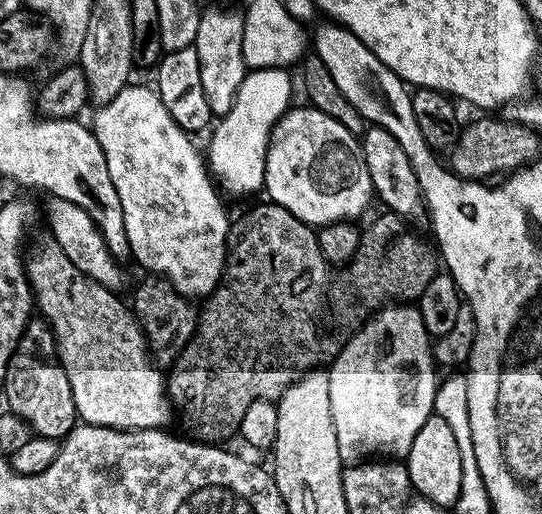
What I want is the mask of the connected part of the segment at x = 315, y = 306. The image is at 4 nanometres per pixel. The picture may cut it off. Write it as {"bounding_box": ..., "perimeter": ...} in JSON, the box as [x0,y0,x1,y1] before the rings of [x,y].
{"bounding_box":[165,200,441,444],"perimeter":[[[263,200],[260,206],[245,211],[236,222],[234,219],[227,231],[227,260],[223,264],[223,274],[219,277],[219,282],[214,290],[206,295],[205,301],[202,303],[202,305],[204,304],[203,310],[201,306],[197,314],[193,336],[189,340],[189,344],[185,344],[185,348],[174,362],[170,363],[169,373],[165,378],[171,405],[177,411],[177,418],[183,421],[184,428],[188,430],[186,433],[192,439],[204,444],[223,444],[226,443],[226,438],[235,438],[239,433],[242,416],[248,411],[249,404],[257,400],[275,402],[302,374],[307,374],[316,368],[326,367],[334,362],[336,356],[345,348],[345,344],[375,311],[382,310],[388,304],[411,304],[419,299],[421,292],[425,292],[426,286],[429,285],[429,280],[433,280],[433,276],[440,273],[441,258],[436,247],[428,239],[427,243],[421,235],[414,234],[407,226],[410,225],[398,214],[383,212],[380,218],[375,218],[368,224],[367,230],[365,226],[365,229],[360,233],[359,247],[350,262],[336,268],[325,260],[325,256],[321,256],[318,233],[306,222],[293,216],[293,212],[281,208],[276,202]]]}

